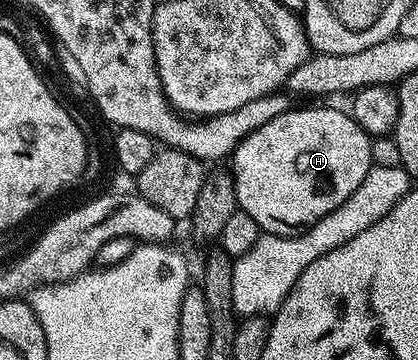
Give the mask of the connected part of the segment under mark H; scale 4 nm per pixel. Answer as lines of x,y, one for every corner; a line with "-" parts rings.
301,105
301,108
284,111
279,117
267,121
263,129
255,129
234,148
231,170
235,181
237,206
246,211
267,235
296,235
315,225
319,217
327,217
331,209
339,209
363,177
375,166
371,137
353,120
348,110
336,111
329,105

